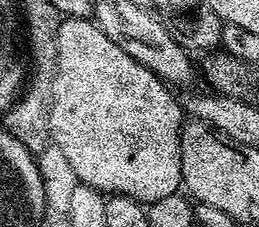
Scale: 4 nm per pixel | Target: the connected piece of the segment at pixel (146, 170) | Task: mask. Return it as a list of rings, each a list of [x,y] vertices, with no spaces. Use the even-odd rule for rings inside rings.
[[[64,18],[60,23],[56,33],[56,43],[58,44],[58,76],[54,80],[54,100],[49,110],[50,132],[52,133],[51,145],[62,148],[62,153],[66,155],[66,160],[74,167],[74,176],[77,183],[99,190],[105,196],[121,194],[127,198],[133,198],[141,204],[151,204],[164,199],[165,196],[177,193],[181,189],[180,173],[182,172],[182,156],[180,155],[180,128],[186,121],[185,111],[176,103],[176,98],[171,94],[169,83],[159,78],[150,68],[138,64],[106,32],[102,32],[96,27],[95,21],[87,18]]]

